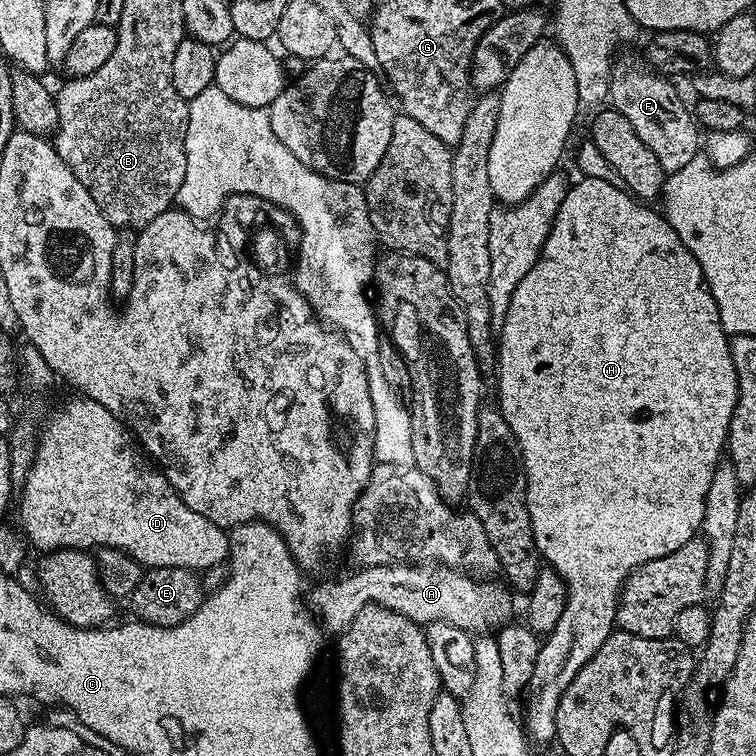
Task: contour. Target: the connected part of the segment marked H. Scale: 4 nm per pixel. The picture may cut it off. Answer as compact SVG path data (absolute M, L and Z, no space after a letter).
M580 178L577 181L577 184L575 181L569 187L554 218L544 243L544 255L538 258L530 274L518 282L518 290L514 290L514 298L510 298L510 306L498 328L498 407L522 450L528 483L526 502L532 527L532 543L536 545L539 559L563 578L568 591L562 618L558 618L558 626L554 626L554 630L547 633L541 643L538 662L534 662L534 674L530 674L530 682L523 697L522 724L533 741L555 741L558 702L566 686L574 682L574 674L578 674L578 670L582 670L582 666L586 666L586 662L590 662L592 655L600 649L602 642L606 642L610 625L616 618L618 593L629 574L638 566L654 558L662 558L679 545L697 539L704 526L706 490L710 490L710 482L717 468L721 467L728 442L730 418L738 402L738 378L732 361L730 337L720 324L718 306L708 292L702 266L698 266L698 258L690 254L682 238L678 238L674 226L670 226L663 214L633 198L624 188L601 180Z

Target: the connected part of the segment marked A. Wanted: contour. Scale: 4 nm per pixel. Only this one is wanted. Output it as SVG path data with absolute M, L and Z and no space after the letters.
M387 564L352 571L356 572L334 581L333 584L318 585L309 596L307 593L307 603L318 617L325 633L339 634L347 630L350 622L358 618L358 610L362 610L367 604L380 604L392 612L415 620L421 626L432 622L450 622L450 626L458 626L473 634L487 633L503 625L511 617L508 615L512 612L512 604L502 589L495 588L492 584L483 584L480 581L483 579L473 578L447 566Z

